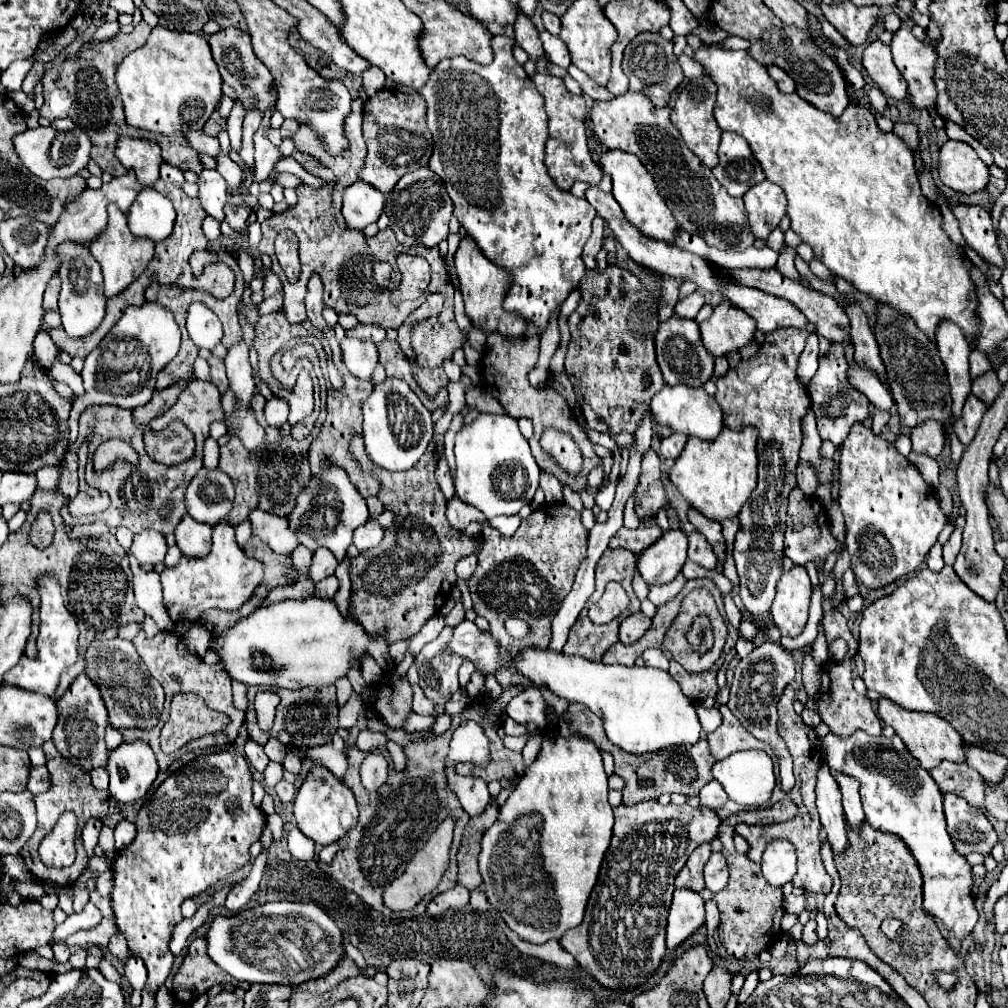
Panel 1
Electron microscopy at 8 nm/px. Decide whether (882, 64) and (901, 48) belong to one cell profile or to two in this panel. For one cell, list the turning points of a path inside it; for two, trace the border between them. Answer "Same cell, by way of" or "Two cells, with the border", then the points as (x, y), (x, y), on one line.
Two cells, with the border (890, 46), (893, 55), (893, 60), (896, 64), (897, 70), (900, 70), (900, 73), (904, 76), (905, 82), (907, 82), (908, 84), (909, 100)

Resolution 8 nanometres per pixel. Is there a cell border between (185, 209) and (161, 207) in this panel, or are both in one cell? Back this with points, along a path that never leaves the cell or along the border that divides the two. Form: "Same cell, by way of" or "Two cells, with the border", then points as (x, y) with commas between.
Two cells, with the border (153, 187), (158, 193), (170, 199), (176, 210), (176, 220), (172, 234), (159, 243), (155, 243)

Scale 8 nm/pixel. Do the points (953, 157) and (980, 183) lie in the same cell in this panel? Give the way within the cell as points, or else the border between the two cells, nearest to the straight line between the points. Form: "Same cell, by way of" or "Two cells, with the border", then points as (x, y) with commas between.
Same cell, by way of (974, 164)

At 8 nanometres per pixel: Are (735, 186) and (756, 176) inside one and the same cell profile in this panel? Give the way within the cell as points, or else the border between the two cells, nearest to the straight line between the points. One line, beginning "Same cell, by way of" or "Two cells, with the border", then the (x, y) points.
Same cell, by way of (737, 188)

